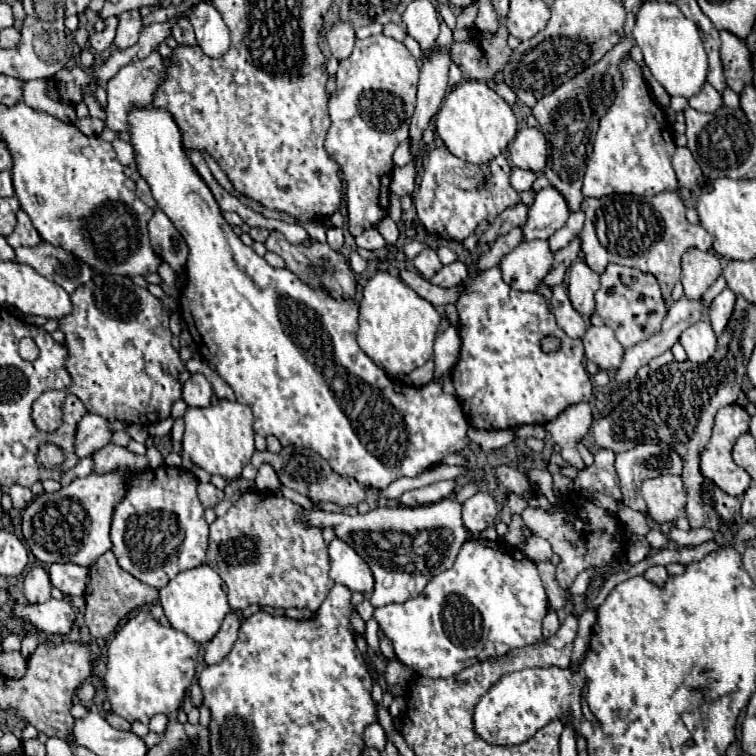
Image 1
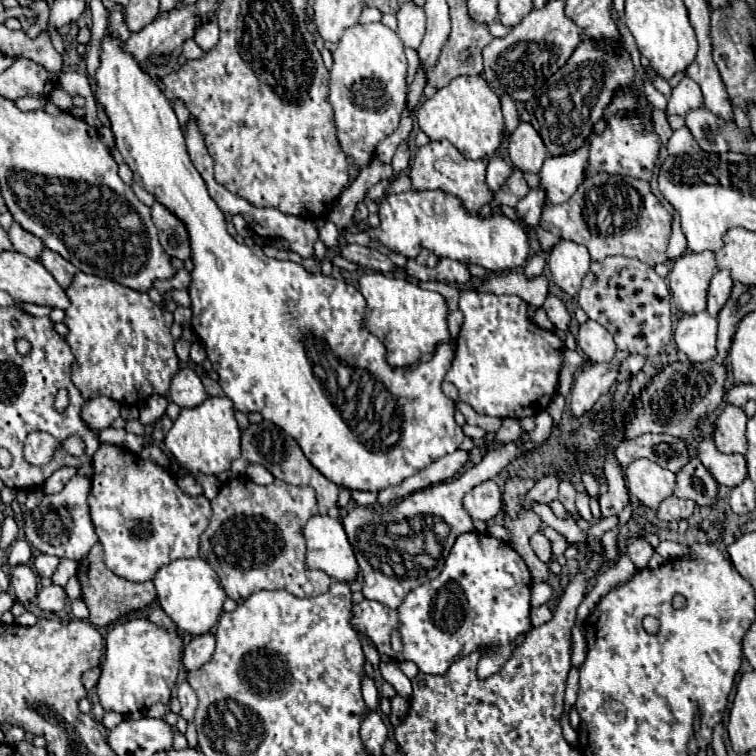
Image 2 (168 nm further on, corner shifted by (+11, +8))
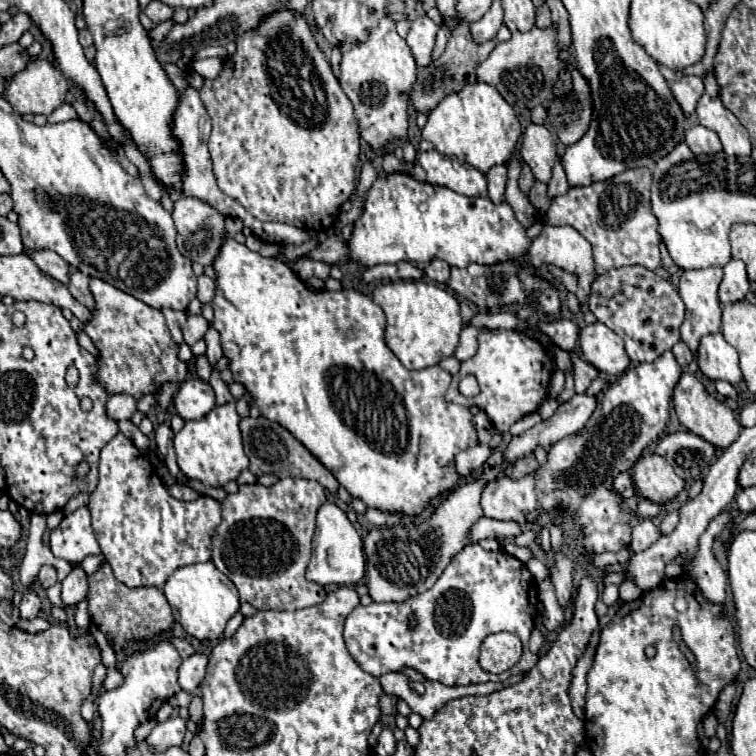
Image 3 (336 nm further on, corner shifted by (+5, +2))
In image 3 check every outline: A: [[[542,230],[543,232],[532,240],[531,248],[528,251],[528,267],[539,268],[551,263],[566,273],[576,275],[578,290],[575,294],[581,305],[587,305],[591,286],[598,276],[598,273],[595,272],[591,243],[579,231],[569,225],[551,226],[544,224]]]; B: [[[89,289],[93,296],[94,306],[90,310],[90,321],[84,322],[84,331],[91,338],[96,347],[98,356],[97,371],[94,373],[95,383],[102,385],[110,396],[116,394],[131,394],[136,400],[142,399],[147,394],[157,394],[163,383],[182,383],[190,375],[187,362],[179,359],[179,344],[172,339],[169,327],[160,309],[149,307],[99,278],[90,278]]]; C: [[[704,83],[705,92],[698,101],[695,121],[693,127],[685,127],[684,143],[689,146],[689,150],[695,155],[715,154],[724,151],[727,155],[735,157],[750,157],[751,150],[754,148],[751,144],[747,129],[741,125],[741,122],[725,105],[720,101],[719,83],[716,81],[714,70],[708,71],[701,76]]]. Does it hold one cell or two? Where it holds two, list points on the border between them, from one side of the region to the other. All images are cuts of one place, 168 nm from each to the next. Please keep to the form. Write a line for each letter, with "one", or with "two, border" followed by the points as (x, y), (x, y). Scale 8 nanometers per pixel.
A: one
B: one
C: two, border (695, 122), (710, 128), (720, 140), (722, 149)

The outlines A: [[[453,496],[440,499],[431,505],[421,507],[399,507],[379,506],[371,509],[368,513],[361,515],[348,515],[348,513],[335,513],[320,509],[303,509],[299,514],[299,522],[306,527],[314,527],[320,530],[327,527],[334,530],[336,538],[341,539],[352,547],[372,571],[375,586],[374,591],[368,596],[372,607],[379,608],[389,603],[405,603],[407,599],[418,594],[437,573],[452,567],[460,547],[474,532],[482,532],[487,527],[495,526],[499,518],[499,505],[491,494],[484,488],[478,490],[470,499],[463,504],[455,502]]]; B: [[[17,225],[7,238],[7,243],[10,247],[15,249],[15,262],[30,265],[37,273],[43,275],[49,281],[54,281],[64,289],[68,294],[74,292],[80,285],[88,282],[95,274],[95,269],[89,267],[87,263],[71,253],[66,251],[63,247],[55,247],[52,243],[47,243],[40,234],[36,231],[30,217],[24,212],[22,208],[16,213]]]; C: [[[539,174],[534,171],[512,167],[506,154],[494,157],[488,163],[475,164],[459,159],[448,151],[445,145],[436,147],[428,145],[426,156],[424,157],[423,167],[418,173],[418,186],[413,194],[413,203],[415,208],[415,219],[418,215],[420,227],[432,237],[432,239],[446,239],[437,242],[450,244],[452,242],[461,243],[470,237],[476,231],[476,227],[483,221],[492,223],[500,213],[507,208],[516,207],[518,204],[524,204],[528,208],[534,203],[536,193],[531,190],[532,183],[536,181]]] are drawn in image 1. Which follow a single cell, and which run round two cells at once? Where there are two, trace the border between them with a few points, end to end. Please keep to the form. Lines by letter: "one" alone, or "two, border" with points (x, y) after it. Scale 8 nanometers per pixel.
A: two, border (461, 504), (461, 520), (471, 533)
B: two, border (43, 240), (32, 246), (19, 246), (15, 250)
C: two, border (512, 167), (509, 177), (511, 185), (518, 191), (530, 190)

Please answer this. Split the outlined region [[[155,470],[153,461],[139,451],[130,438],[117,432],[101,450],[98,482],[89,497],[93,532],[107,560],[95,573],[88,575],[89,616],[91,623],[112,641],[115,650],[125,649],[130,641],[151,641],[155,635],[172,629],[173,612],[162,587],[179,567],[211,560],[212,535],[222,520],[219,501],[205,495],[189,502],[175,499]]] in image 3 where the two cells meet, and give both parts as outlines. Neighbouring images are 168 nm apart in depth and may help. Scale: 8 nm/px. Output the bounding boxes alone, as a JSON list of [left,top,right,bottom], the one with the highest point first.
[[89,432,222,588],[88,562,174,649]]

